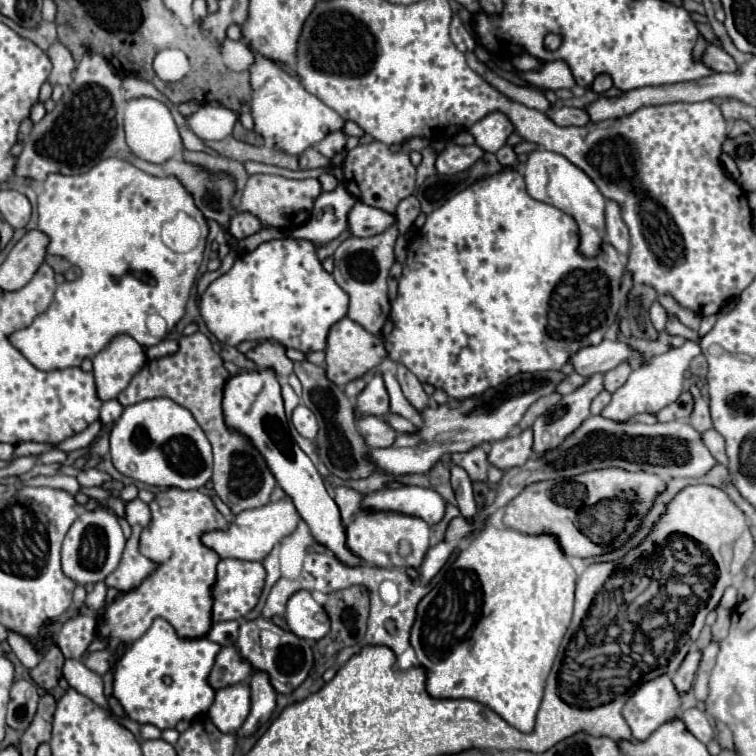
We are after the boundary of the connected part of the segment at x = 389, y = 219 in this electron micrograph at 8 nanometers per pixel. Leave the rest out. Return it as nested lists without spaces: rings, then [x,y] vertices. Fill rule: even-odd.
[[[356,201],[348,213],[348,229],[354,237],[372,237],[382,233],[394,223],[394,217],[376,207]]]

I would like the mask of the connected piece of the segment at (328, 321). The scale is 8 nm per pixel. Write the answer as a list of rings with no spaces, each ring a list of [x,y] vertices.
[[[274,239],[250,253],[240,253],[232,269],[200,295],[200,313],[210,333],[224,345],[276,339],[302,353],[324,351],[330,327],[346,317],[348,295],[322,269],[316,247],[308,241]]]

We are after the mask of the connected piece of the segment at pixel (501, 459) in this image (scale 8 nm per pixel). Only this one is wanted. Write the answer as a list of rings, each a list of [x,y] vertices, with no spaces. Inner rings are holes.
[[[528,427],[516,437],[496,441],[492,445],[492,451],[488,453],[488,461],[498,469],[506,471],[508,467],[520,467],[520,463],[526,463],[530,455],[532,455],[532,429]]]

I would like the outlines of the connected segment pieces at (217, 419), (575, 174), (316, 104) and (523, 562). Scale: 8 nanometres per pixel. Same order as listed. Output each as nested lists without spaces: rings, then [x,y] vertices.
[[[196,331],[194,335],[180,339],[180,349],[174,355],[146,361],[144,367],[132,377],[130,385],[118,395],[118,401],[126,407],[146,399],[170,397],[178,405],[186,407],[194,415],[214,449],[214,493],[230,507],[234,515],[238,515],[240,511],[266,505],[270,501],[272,489],[276,487],[276,479],[270,473],[264,457],[252,447],[252,443],[224,425],[220,403],[224,379],[228,379],[228,375],[230,373],[224,369],[220,355],[214,353],[210,339]]]
[[[536,149],[528,155],[524,181],[526,181],[526,189],[530,197],[544,201],[548,205],[554,205],[576,219],[580,227],[580,239],[582,239],[580,251],[588,257],[596,255],[600,249],[600,243],[606,237],[606,231],[604,231],[604,197],[594,185],[594,181],[580,167],[570,163],[564,155],[554,151],[542,151],[542,149]]]
[[[256,53],[256,61],[250,65],[248,71],[254,91],[250,105],[256,123],[254,131],[260,133],[264,139],[272,137],[278,149],[290,155],[300,155],[304,149],[318,145],[328,133],[342,131],[346,121],[334,109],[322,103],[316,95],[308,93],[296,77],[288,75],[282,67],[278,67],[270,59]]]
[[[490,523],[472,539],[468,549],[458,553],[448,571],[420,601],[410,635],[418,663],[428,669],[428,693],[440,699],[464,697],[480,701],[518,731],[530,733],[542,703],[546,677],[572,619],[576,571],[554,535],[526,535],[514,529],[496,529]]]

